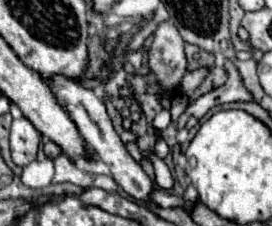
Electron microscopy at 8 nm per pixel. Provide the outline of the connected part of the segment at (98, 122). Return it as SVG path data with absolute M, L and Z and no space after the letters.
M52 78L52 80L50 80L50 88L52 88L52 92L56 94L56 98L64 104L64 108L70 112L72 120L76 122L76 126L78 126L82 138L86 140L86 144L90 146L90 150L94 150L94 154L96 154L102 162L106 162L106 164L110 166L112 178L118 182L118 186L120 186L126 194L130 194L132 198L150 202L148 194L150 194L150 190L152 190L152 180L146 176L146 172L142 170L142 166L128 154L124 142L120 140L120 136L116 134L116 130L114 130L114 126L112 126L112 122L110 122L110 116L108 116L108 112L106 112L104 102L102 102L92 90L84 88L80 82L70 82L68 78Z

